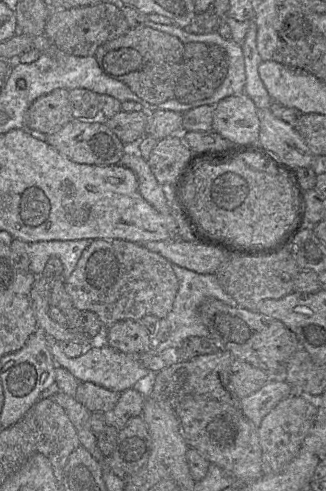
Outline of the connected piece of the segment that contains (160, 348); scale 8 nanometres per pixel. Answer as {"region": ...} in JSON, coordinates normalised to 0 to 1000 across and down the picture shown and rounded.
{"region":[[[528,538],[528,546],[546,566],[549,587],[531,627],[509,646],[521,660],[518,684],[506,695],[475,701],[466,715],[448,719],[497,721],[525,709],[546,711],[567,690],[589,684],[644,686],[644,678],[620,658],[607,635],[610,623],[629,607],[663,607],[709,625],[733,625],[727,613],[681,587],[660,558],[607,558],[540,538]]]}

